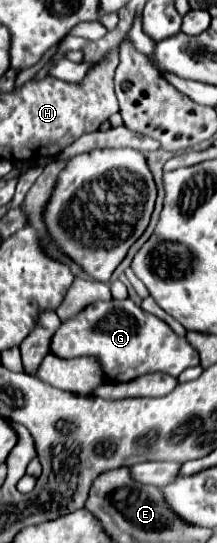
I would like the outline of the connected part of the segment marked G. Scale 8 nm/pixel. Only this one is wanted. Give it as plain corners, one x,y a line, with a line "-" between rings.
95,301
75,317
61,321
51,339
51,353
61,359
93,357
99,361
109,383
127,383
147,373
167,373
179,377
187,367
201,363
199,353
185,337
177,337
171,327
155,315
145,313
133,301

